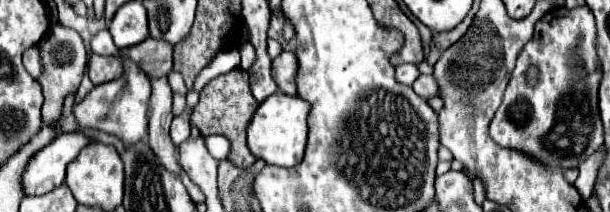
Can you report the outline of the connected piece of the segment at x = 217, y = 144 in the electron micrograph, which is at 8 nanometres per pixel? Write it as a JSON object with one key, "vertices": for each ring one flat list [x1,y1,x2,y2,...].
{"vertices":[[210,135,206,137,206,147,210,151,212,157,216,159,228,159,230,155,230,141,224,137,224,135]]}

